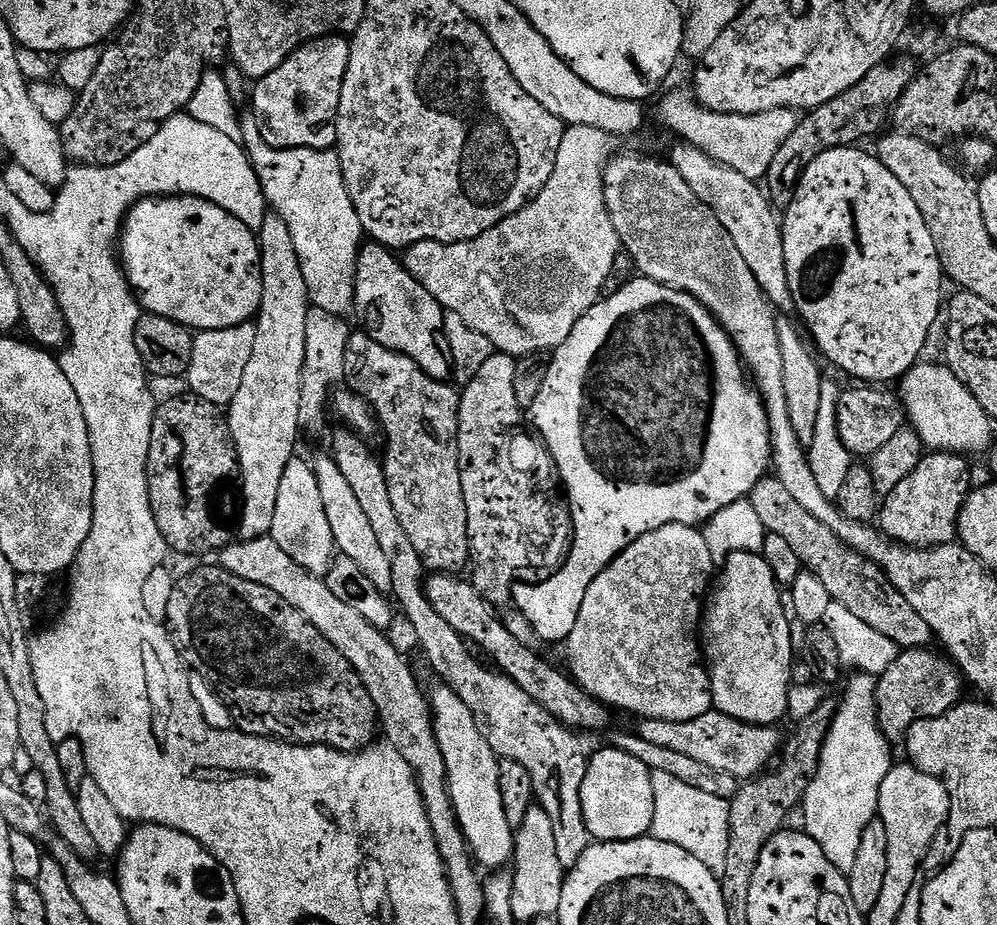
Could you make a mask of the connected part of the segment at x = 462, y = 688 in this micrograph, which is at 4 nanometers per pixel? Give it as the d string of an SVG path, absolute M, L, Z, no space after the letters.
M336 430L333 431L330 441L330 447L332 447L330 455L332 461L338 466L338 470L342 470L347 484L352 489L354 498L358 498L358 502L366 514L366 519L370 521L370 527L374 530L374 535L378 537L378 543L380 543L382 551L386 553L392 578L391 595L398 601L399 611L400 608L404 611L409 624L412 626L412 632L416 635L417 642L420 643L425 656L432 663L433 670L440 675L439 679L448 684L450 690L454 690L454 694L458 694L458 698L462 698L462 702L466 702L470 714L474 714L474 722L478 722L478 730L482 734L482 738L486 738L486 742L490 742L490 750L494 750L494 754L500 760L518 762L518 766L523 766L530 774L530 782L534 782L534 790L536 791L535 803L544 808L546 814L550 814L550 822L554 822L554 839L558 850L558 862L562 862L562 866L566 870L578 866L578 858L582 858L582 854L586 854L588 845L593 843L582 814L582 778L586 778L586 770L590 759L589 753L587 751L584 753L584 744L580 741L583 739L573 729L560 724L550 713L542 710L542 706L538 706L538 702L534 702L534 698L530 698L530 694L526 694L526 690L522 690L522 686L515 684L509 676L475 661L464 637L455 632L438 615L438 610L434 610L434 606L424 589L426 583L424 563L418 554L418 550L414 550L409 536L406 535L406 530L402 527L402 522L398 522L398 513L394 511L394 502L390 502L390 486L386 486L384 465L377 453L375 456L368 449L368 443L369 441L358 432Z

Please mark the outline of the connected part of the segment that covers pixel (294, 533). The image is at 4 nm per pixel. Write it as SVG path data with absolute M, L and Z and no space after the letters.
M294 458L286 466L286 471L282 474L282 482L278 485L278 507L274 510L274 526L271 530L271 538L302 566L310 574L324 578L327 577L332 561L336 559L336 543L334 534L330 534L330 521L326 519L326 510L322 507L322 494L318 491L318 478L314 474L312 464L309 461Z

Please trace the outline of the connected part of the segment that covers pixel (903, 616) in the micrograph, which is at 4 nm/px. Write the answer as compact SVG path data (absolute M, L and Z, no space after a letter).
M765 475L758 486L754 486L750 499L754 514L758 514L765 533L778 534L794 549L794 554L798 554L801 565L807 572L814 574L814 578L818 578L818 582L826 586L832 603L846 606L846 610L850 610L854 618L866 622L870 630L878 630L878 634L890 638L897 649L928 648L933 643L932 631L922 619L922 614L918 614L918 610L914 610L914 606L910 606L910 602L902 598L902 594L880 566L859 556L842 542L842 538L834 534L834 530L830 530L830 526L818 522L818 518L814 518L814 514L808 513L790 495L775 475Z

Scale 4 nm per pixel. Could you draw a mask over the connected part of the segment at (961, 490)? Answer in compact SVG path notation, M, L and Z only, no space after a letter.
M929 451L918 462L914 474L883 497L878 527L885 536L906 548L931 550L957 539L958 518L964 499L974 487L969 461L950 452Z

